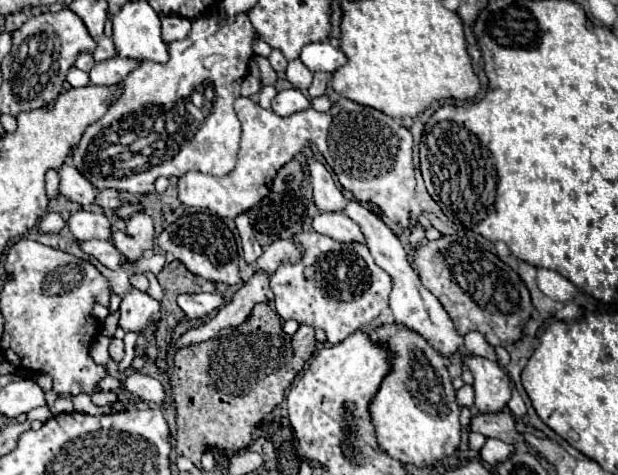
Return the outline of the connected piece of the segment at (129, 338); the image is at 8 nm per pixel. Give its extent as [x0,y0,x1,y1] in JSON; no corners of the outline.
[118,332,139,373]

